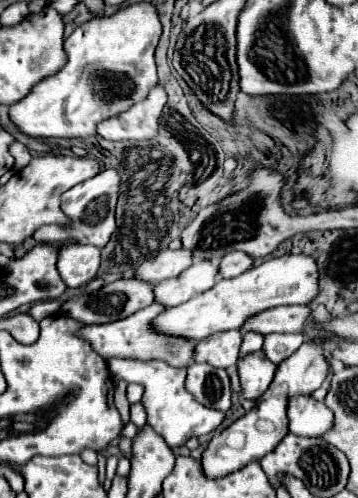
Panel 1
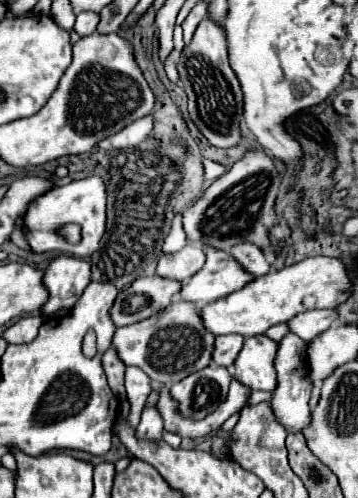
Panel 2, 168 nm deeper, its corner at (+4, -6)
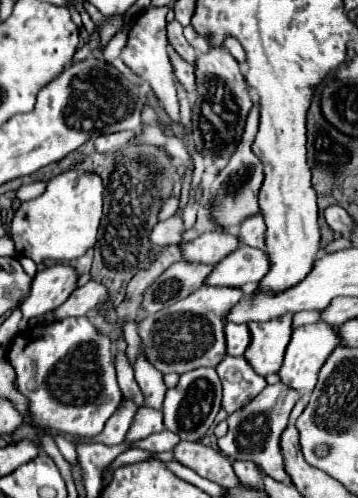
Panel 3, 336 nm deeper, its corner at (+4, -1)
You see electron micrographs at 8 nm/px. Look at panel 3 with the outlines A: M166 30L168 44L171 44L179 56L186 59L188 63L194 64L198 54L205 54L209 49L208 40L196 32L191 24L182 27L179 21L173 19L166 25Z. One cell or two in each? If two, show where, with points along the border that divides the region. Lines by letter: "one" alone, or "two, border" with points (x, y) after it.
A: two, border (183, 27), (182, 35), (197, 54)

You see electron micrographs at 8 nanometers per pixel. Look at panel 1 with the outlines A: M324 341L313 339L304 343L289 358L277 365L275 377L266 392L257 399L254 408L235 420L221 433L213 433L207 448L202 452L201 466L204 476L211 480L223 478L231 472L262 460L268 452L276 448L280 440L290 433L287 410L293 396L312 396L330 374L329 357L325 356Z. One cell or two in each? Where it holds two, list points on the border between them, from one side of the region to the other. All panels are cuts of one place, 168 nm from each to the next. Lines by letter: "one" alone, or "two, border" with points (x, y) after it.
A: one

